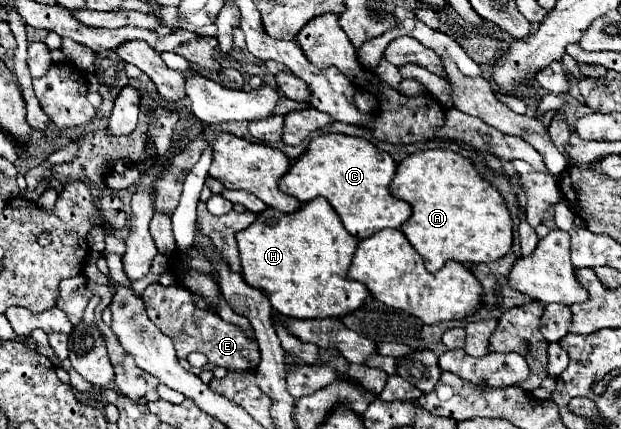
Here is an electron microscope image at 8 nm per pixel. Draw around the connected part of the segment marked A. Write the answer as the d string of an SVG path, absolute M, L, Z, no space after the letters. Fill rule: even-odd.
M426 149L408 155L396 167L390 193L412 205L412 215L400 231L420 253L430 273L436 273L450 259L462 265L492 263L512 247L510 211L500 193L460 153Z

